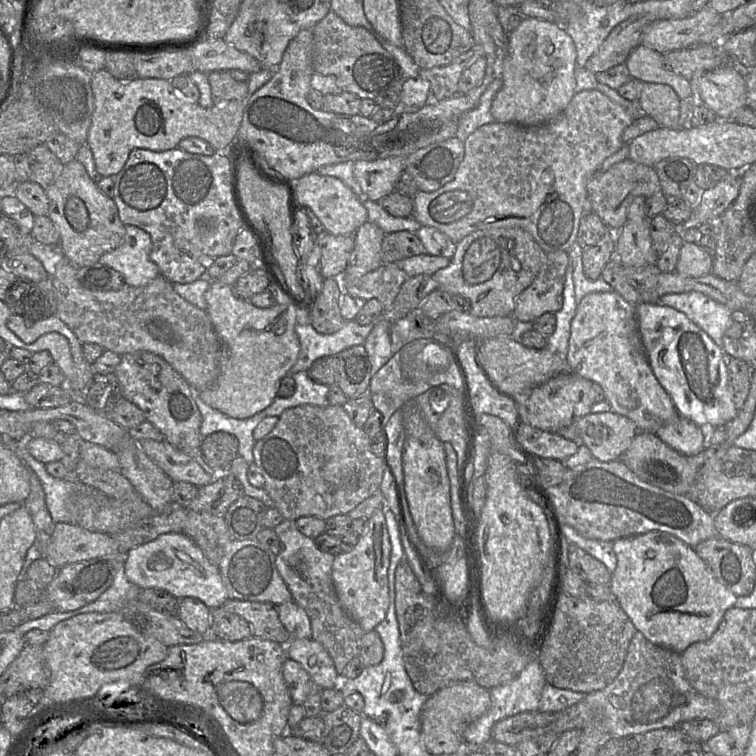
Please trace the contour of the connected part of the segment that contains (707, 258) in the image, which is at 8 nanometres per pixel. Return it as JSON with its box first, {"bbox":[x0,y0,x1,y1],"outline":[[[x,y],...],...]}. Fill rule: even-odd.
{"bbox":[676,242,713,278],"outline":[[[685,242],[681,248],[676,272],[683,275],[698,278],[712,272],[713,256],[700,245]]]}

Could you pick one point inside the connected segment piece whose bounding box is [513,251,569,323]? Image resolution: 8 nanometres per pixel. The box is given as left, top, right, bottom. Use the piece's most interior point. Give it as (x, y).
(545, 294)

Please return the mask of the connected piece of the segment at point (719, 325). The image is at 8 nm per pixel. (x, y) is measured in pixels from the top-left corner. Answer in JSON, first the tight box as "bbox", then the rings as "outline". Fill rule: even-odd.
{"bbox":[657,292,734,348],"outline":[[[701,292],[667,293],[657,304],[684,313],[721,348],[725,331],[734,324],[731,309]]]}

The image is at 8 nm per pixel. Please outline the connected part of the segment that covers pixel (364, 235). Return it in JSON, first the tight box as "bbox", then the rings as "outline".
{"bbox":[344,221,385,276],"outline":[[[370,221],[354,233],[355,245],[344,275],[361,276],[382,264],[381,245],[385,232]]]}

